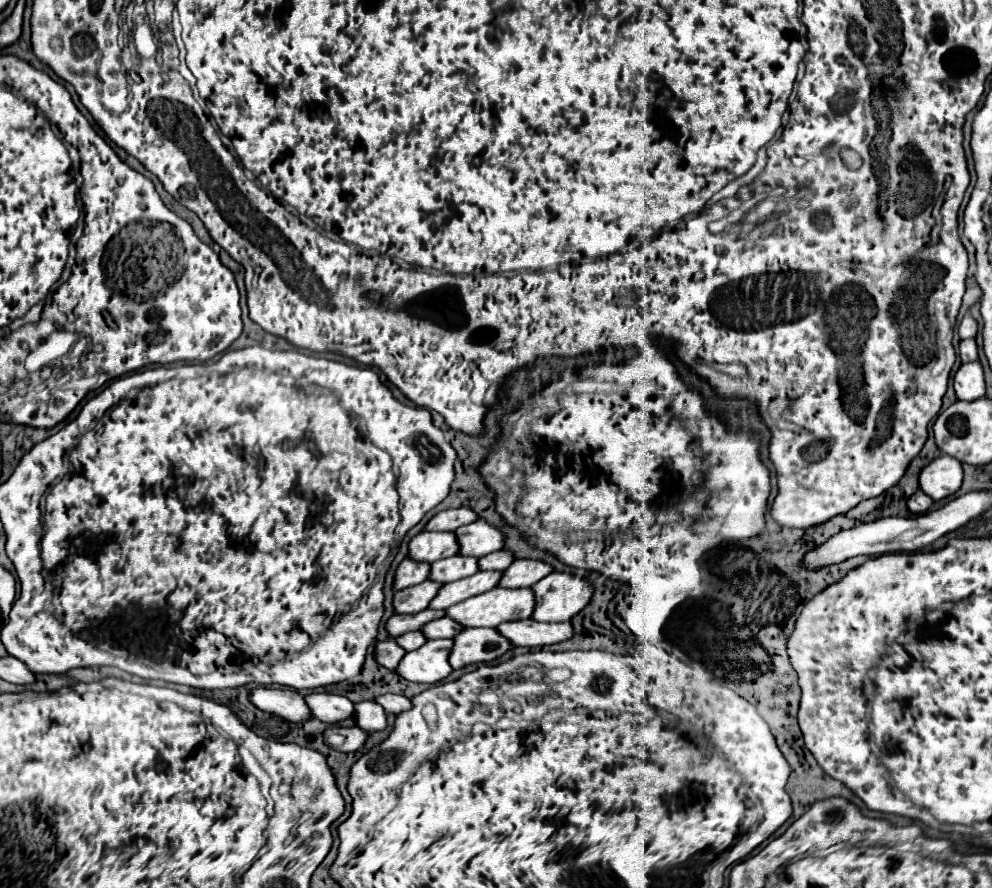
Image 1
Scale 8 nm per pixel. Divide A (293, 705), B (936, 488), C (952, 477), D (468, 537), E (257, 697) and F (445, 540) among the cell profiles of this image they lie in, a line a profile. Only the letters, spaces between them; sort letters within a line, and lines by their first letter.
A E
B C
D
F

